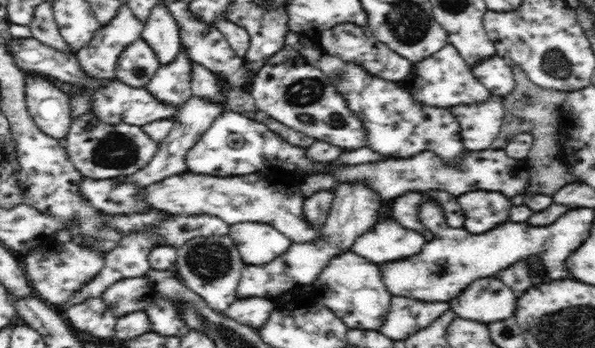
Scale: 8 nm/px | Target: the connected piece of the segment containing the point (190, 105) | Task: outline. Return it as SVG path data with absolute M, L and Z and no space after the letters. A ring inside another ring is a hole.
M193 95L187 102L184 102L176 110L176 115L170 119L173 121L173 128L171 132L158 143L158 149L155 156L147 166L137 170L135 174L129 174L124 177L125 182L136 184L137 186L148 187L156 182L161 182L164 178L183 174L187 172L185 157L186 152L195 146L195 143L201 138L201 135L213 124L213 121L223 112L223 107L215 101L203 99Z

